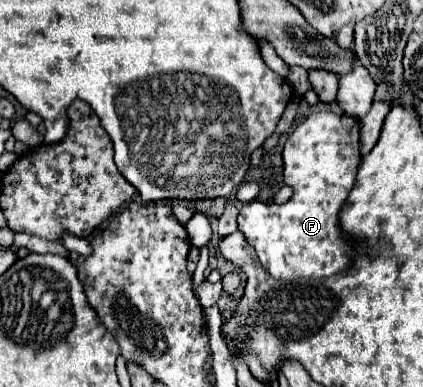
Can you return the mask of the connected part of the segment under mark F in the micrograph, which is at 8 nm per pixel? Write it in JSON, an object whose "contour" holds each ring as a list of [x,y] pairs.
{"contour":[[[333,111],[311,113],[285,141],[283,179],[293,187],[293,197],[283,205],[245,203],[237,225],[255,247],[261,265],[271,277],[293,281],[297,277],[331,277],[349,269],[355,247],[341,233],[339,209],[347,199],[361,163],[359,121]]]}

